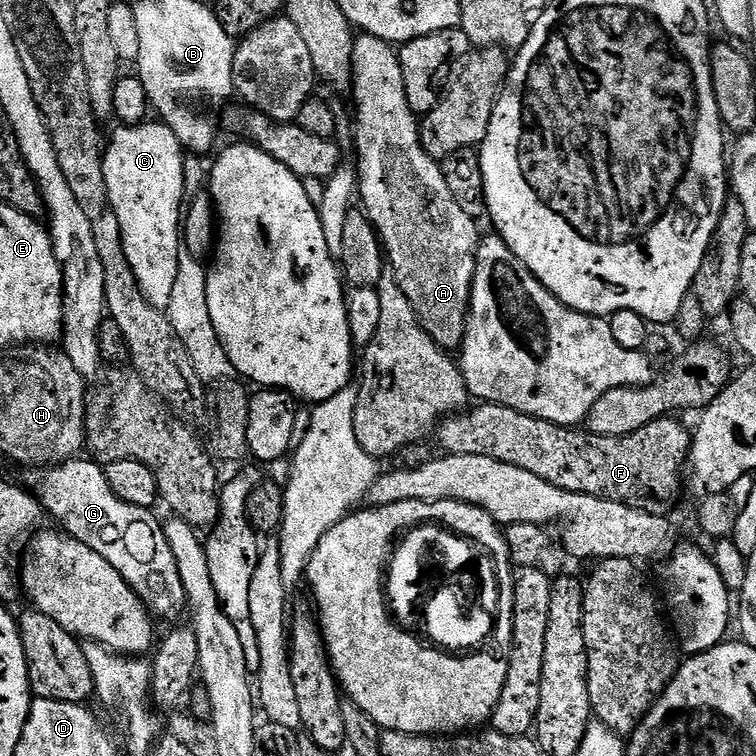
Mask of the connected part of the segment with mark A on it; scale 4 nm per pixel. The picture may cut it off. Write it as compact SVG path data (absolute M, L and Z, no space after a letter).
M360 34L352 42L352 86L350 96L356 99L356 108L354 107L354 149L356 148L356 163L354 168L358 173L358 196L362 201L364 199L363 215L367 216L368 221L376 227L376 232L380 235L382 247L386 257L387 267L391 275L396 277L398 286L406 298L410 298L410 306L418 314L421 326L434 338L438 347L445 350L459 349L464 342L464 327L468 321L468 303L472 297L472 279L476 269L476 248L481 242L482 232L479 232L478 222L470 218L470 214L459 208L458 202L454 202L454 194L450 194L450 186L446 186L446 178L442 178L440 165L433 156L428 155L420 144L420 126L417 113L412 111L410 102L406 102L406 92L402 82L402 70L400 58L397 49L386 43L382 38L374 38L367 34Z

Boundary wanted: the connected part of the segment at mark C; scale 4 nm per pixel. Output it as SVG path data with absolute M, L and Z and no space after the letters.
M145 122L142 124L133 124L131 126L117 127L117 132L113 134L112 141L107 141L106 147L102 152L104 162L104 177L106 178L106 190L110 198L110 206L114 210L114 214L118 214L118 226L122 228L122 246L126 250L126 258L130 262L130 266L134 270L134 278L138 282L138 286L145 296L155 308L167 309L170 302L170 293L174 291L174 278L178 278L178 258L180 257L180 249L182 247L182 209L186 204L186 195L184 196L184 159L186 153L184 147L178 142L178 138L174 134L174 130L170 130L170 126L166 126L162 122Z

